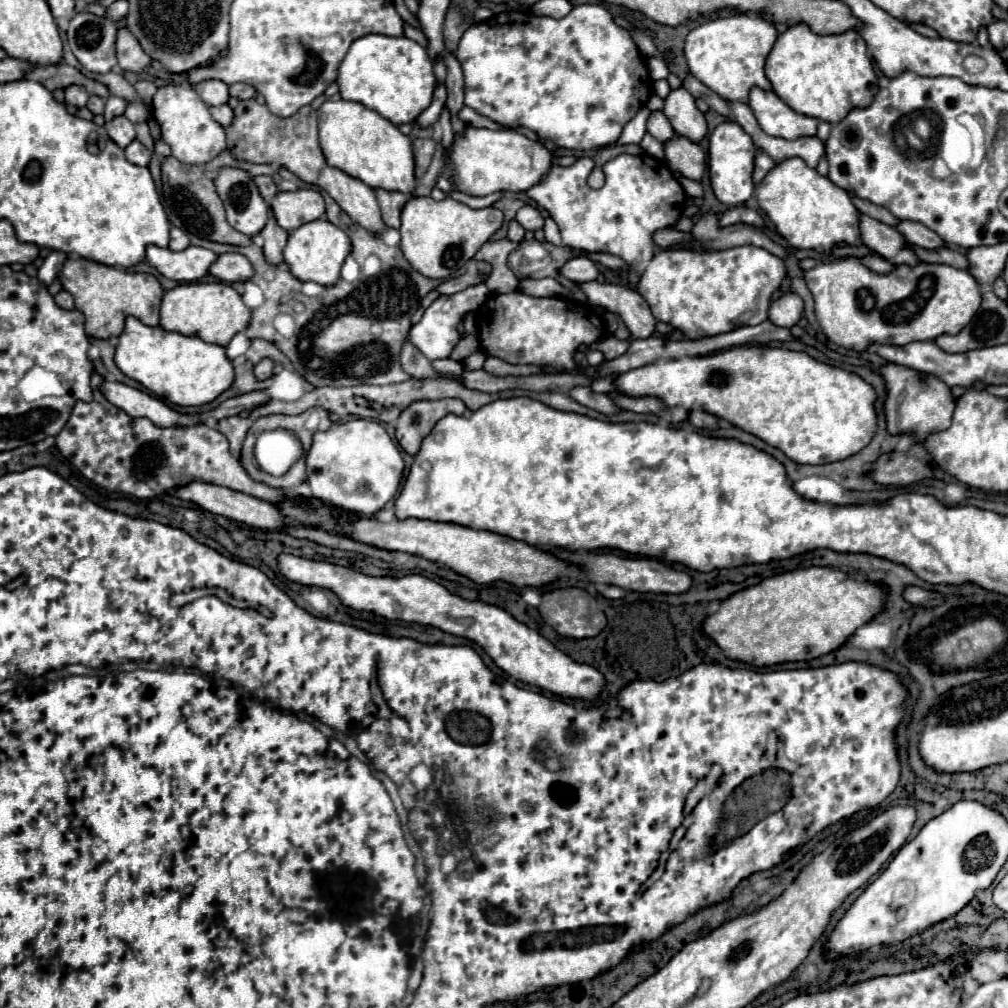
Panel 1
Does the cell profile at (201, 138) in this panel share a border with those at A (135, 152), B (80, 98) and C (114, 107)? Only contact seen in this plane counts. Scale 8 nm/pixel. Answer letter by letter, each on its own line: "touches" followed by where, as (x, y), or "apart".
A: apart
B: apart
C: apart

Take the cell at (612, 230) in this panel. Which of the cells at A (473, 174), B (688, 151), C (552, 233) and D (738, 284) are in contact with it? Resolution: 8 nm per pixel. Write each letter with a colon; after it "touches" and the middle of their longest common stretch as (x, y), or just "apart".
A: touches (541, 179)
B: touches (667, 164)
C: touches (558, 229)
D: touches (644, 268)

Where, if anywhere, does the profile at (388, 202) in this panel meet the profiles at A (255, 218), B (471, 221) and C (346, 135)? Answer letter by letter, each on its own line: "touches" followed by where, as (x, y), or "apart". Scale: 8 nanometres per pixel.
A: apart
B: touches (401, 211)
C: touches (394, 191)

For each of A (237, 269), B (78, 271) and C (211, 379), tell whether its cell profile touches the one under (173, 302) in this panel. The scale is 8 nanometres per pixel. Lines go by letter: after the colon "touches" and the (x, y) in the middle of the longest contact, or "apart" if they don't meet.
A: touches (222, 281)
B: touches (159, 307)
C: touches (191, 335)

